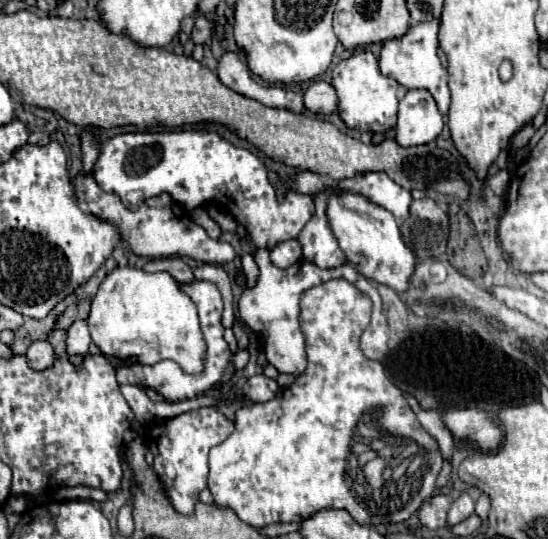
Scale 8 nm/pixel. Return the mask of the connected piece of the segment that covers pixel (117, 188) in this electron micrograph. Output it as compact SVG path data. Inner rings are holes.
M204 130L116 135L100 144L100 156L92 174L104 192L120 194L122 200L132 190L140 190L144 198L168 192L186 210L226 200L226 212L246 226L258 248L274 248L278 242L298 238L300 230L314 214L312 196L288 190L284 200L278 202L276 190L268 182L268 172L258 156Z

